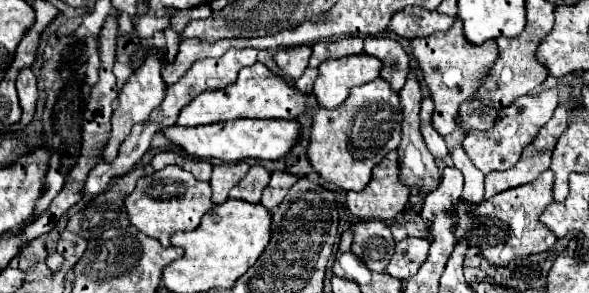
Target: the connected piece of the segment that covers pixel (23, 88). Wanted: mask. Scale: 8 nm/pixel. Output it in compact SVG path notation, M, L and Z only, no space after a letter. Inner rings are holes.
M22 69L22 73L16 79L16 89L18 89L18 97L20 97L20 107L22 107L22 119L16 125L16 131L22 131L26 125L30 125L34 109L36 109L36 101L38 101L38 87L36 87L36 75L32 73L32 69Z

